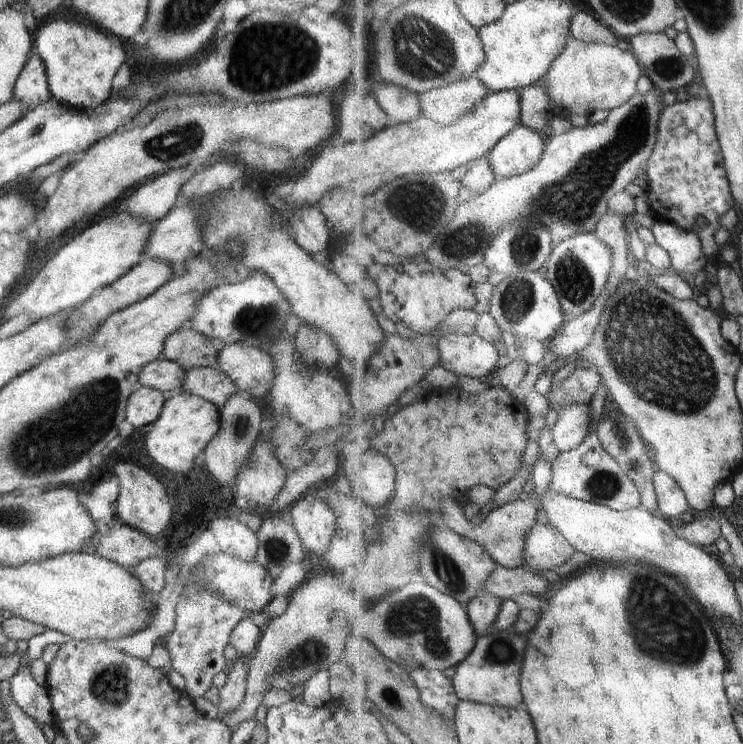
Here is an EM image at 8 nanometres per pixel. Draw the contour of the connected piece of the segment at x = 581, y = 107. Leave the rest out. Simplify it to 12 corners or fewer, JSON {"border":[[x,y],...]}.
{"border":[[571,36],[542,84],[589,117],[638,94],[632,49]]}

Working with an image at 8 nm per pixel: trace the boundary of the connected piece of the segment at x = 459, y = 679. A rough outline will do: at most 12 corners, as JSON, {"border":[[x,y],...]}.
{"border":[[481,635],[453,678],[460,699],[522,704],[527,637]]}

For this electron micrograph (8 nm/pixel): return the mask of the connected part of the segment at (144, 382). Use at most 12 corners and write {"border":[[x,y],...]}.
{"border":[[161,358],[149,362],[138,385],[161,393],[182,388],[185,371]]}

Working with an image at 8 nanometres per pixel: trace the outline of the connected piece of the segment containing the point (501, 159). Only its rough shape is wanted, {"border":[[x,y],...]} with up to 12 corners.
{"border":[[518,125],[490,152],[498,179],[536,168],[547,139]]}

